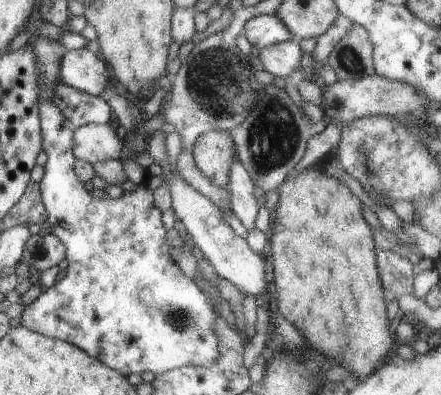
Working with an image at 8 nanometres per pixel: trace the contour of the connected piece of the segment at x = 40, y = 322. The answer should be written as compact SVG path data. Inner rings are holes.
M30 35L24 44L24 46L32 46L32 52L34 52L34 62L38 64L38 104L40 104L40 126L42 131L42 148L47 155L47 162L44 167L44 174L38 179L41 198L46 208L46 212L49 214L48 231L54 234L62 240L64 248L66 248L66 260L68 260L68 268L60 275L56 275L54 281L51 284L47 284L46 290L42 291L40 296L36 298L31 304L29 304L23 311L20 324L36 334L42 334L48 338L63 340L73 344L86 352L92 358L99 360L108 366L112 370L121 372L125 377L129 374L152 371L155 375L164 374L169 370L175 368L182 368L182 366L188 366L188 364L194 364L194 366L208 366L216 356L218 356L218 338L216 334L212 332L212 324L216 320L216 314L214 308L212 308L212 300L206 295L196 284L196 281L186 276L177 263L172 260L169 250L170 246L167 240L167 231L162 222L162 210L156 208L156 202L154 200L153 190L148 186L147 182L142 184L136 184L136 189L130 193L124 192L122 196L116 199L108 197L98 198L91 196L91 194L84 188L84 183L78 180L75 173L75 164L77 158L74 156L72 146L74 146L74 131L75 128L71 122L64 116L61 108L56 104L54 92L56 92L56 86L62 84L62 78L60 78L60 70L62 70L62 59L66 56L67 48L64 48L58 41L49 40L47 38Z

